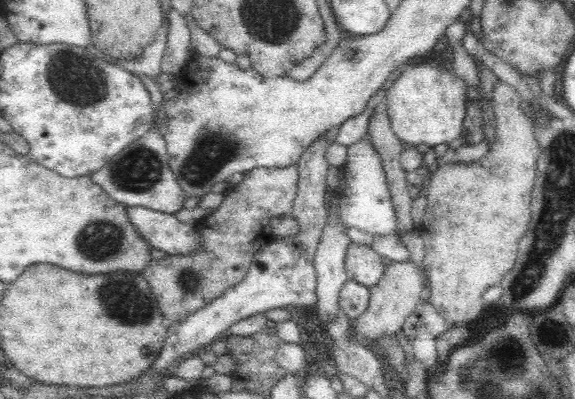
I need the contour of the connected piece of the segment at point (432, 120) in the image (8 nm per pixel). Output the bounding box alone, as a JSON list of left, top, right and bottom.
[386,61,467,147]

